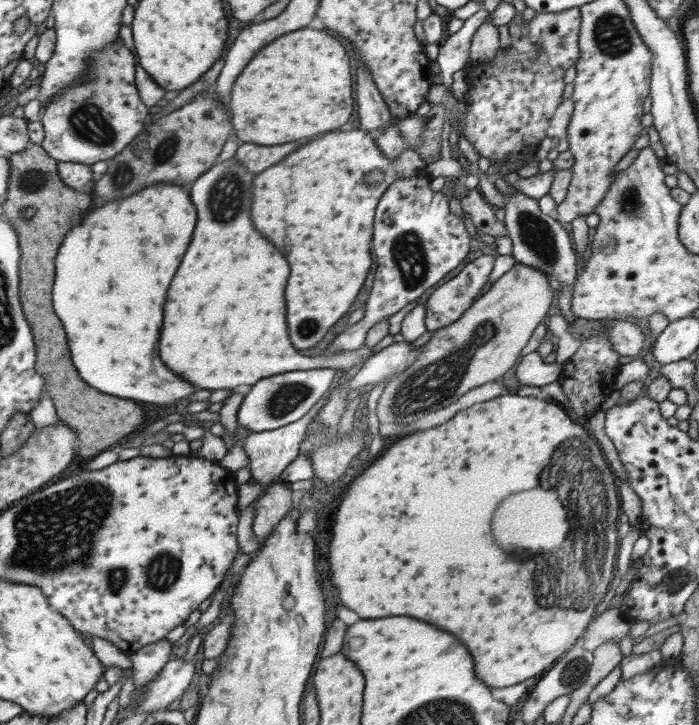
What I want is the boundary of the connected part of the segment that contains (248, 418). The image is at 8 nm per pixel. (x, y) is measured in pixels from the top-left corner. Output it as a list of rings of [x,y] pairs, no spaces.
[[[317,368],[283,372],[262,378],[252,385],[252,389],[240,403],[237,412],[239,426],[245,426],[252,432],[264,432],[276,430],[300,420],[327,394],[334,377],[334,368]]]

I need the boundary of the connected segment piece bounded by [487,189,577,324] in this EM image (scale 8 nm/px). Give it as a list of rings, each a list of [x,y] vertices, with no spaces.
[[[517,189],[506,200],[504,221],[507,235],[512,241],[512,255],[498,255],[495,258],[489,282],[487,282],[487,288],[506,271],[509,271],[515,262],[534,267],[538,271],[549,274],[552,279],[556,278],[558,280],[562,288],[556,292],[558,297],[556,304],[558,304],[558,308],[564,315],[565,320],[569,324],[573,324],[577,319],[571,307],[573,288],[577,281],[577,252],[572,250],[572,242],[570,242],[568,232],[555,217],[540,212],[538,199],[530,198],[530,196],[522,194]]]

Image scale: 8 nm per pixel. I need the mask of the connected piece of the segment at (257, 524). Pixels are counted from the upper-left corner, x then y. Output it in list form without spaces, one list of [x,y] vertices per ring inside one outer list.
[[[281,482],[266,487],[263,496],[256,500],[252,532],[260,538],[266,538],[270,531],[292,508],[292,490]]]

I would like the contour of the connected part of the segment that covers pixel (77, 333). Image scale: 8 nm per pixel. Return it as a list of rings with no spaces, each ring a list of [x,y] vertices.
[[[156,183],[134,196],[90,209],[80,224],[65,234],[55,256],[53,309],[67,335],[73,366],[92,388],[118,398],[166,406],[184,400],[196,390],[192,384],[170,372],[156,354],[166,292],[192,240],[194,226],[196,208],[189,191],[182,185]]]

